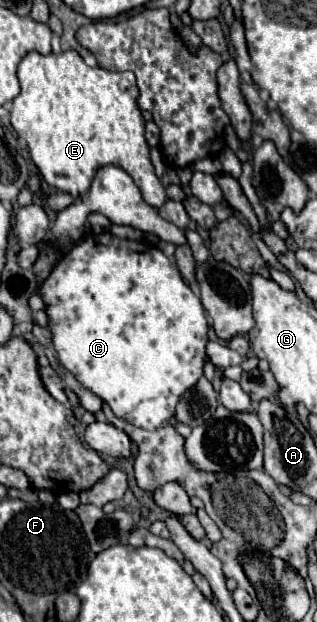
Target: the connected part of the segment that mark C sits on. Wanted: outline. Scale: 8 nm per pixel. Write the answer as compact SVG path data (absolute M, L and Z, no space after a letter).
M102 233L102 235L86 235L78 245L74 245L56 265L56 269L52 271L52 275L44 281L42 285L42 297L48 303L48 329L52 331L52 343L54 349L58 353L60 363L64 365L64 369L72 371L74 377L92 393L96 393L100 399L104 399L116 417L126 419L128 423L142 427L142 429L158 429L160 425L168 423L174 419L174 409L178 399L196 385L196 381L202 375L202 365L206 361L206 343L208 343L208 323L206 323L206 313L204 307L200 303L200 297L196 297L192 293L192 289L182 281L182 275L178 271L178 267L156 247L144 245L140 241L126 241L126 239L118 239L110 233Z

